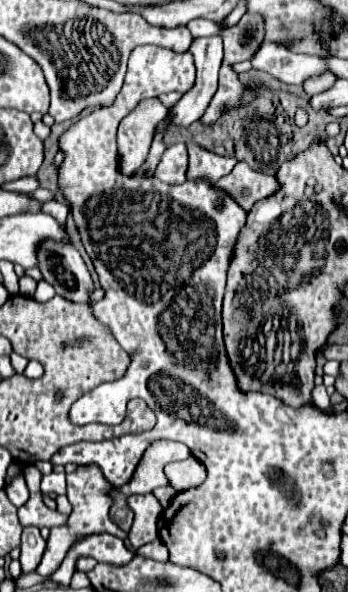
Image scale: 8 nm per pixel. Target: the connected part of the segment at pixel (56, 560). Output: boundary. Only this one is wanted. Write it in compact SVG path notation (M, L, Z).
M85 466L81 470L73 470L71 474L67 474L67 498L69 498L69 502L73 506L73 512L71 512L65 526L59 526L59 528L51 530L51 536L47 540L47 550L45 550L43 560L41 560L39 568L37 568L37 572L41 576L51 576L61 566L65 554L69 552L69 546L73 546L73 542L79 542L85 536L109 533L125 540L128 533L109 520L111 498L107 496L107 490L109 490L109 484L107 484L107 480L103 478L103 474L101 474L101 470L97 466Z

